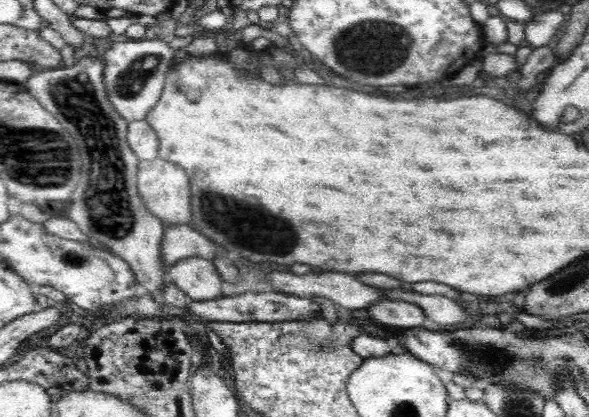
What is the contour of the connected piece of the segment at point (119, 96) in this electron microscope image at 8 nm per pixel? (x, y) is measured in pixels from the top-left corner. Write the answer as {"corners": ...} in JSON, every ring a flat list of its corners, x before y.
{"corners":[[132,39,124,42,114,41,106,43,103,51,104,72,103,81,105,93,112,106,127,121,142,121,147,112,159,102,160,95,166,82,167,72,173,66,176,49,170,46,169,42,162,40]]}

